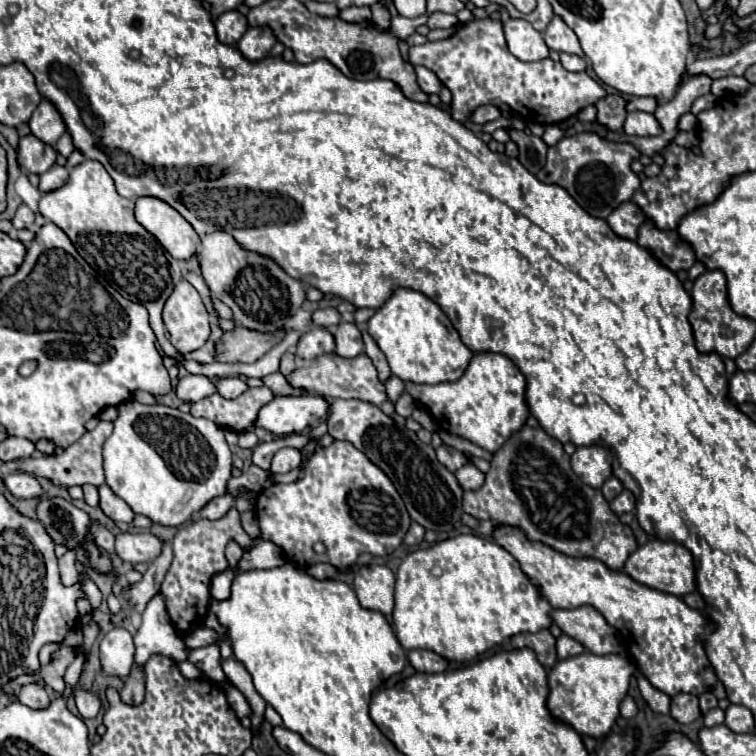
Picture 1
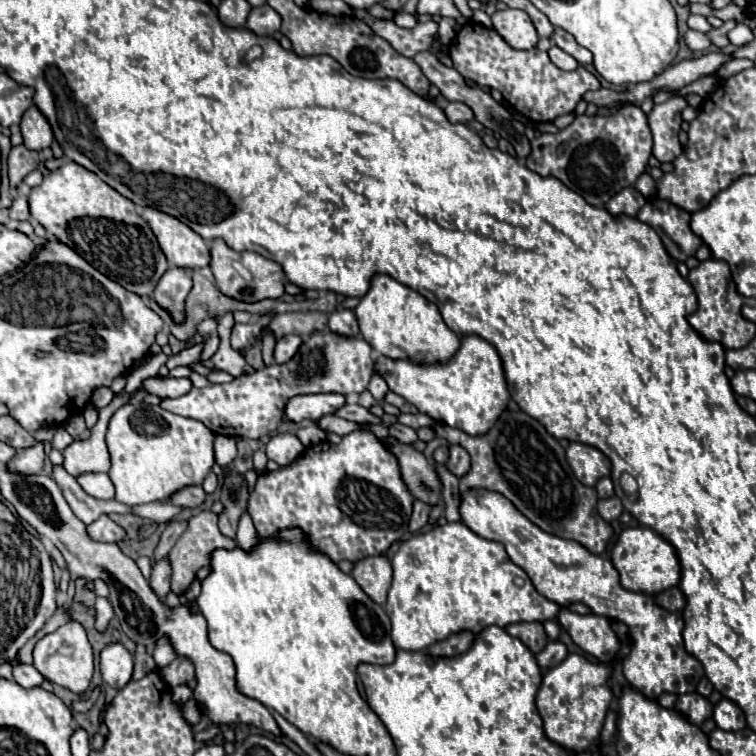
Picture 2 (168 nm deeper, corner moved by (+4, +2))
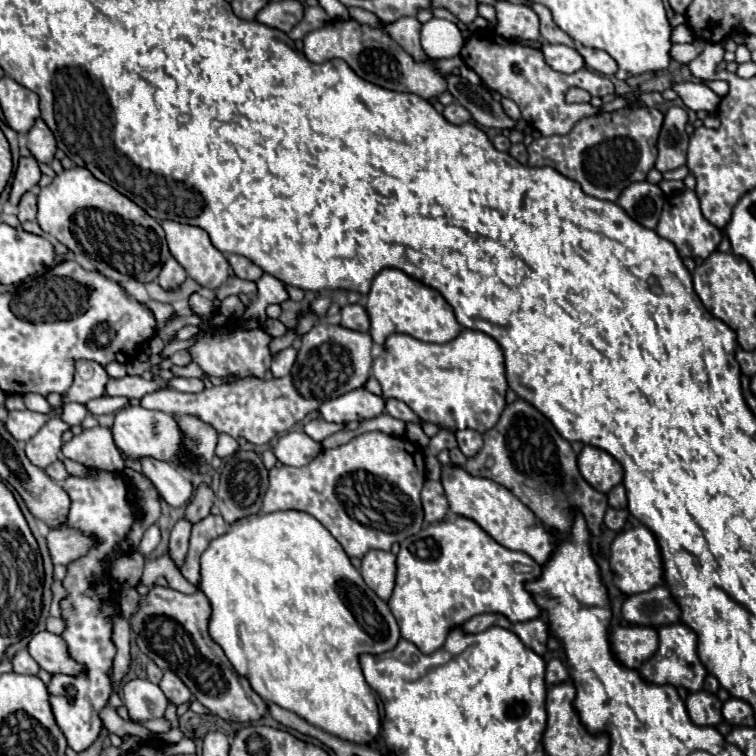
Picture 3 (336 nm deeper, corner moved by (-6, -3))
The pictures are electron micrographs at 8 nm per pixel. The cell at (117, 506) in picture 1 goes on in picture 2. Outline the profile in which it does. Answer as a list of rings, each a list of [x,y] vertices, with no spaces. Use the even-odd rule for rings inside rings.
[[[82,473],[76,477],[80,487],[96,497],[96,499],[112,499],[114,497],[114,485],[110,483],[108,473]]]

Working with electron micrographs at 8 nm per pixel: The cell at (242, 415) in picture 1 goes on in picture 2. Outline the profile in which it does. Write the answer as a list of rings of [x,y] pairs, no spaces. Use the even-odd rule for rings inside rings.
[[[314,331],[296,351],[294,359],[282,365],[268,365],[252,373],[242,373],[232,383],[210,385],[202,389],[190,389],[178,399],[162,399],[160,407],[202,421],[212,433],[228,437],[260,439],[276,431],[284,419],[286,403],[294,395],[302,393],[362,393],[372,377],[372,347],[360,337],[344,337],[338,333]]]

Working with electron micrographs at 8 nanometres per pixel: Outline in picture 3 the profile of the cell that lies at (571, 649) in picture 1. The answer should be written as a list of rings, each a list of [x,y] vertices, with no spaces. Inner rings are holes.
[[[552,658],[552,660],[546,664],[546,682],[548,682],[548,684],[560,684],[560,682],[566,682],[568,678],[570,678],[570,672],[568,672],[568,668],[564,666],[562,660]]]

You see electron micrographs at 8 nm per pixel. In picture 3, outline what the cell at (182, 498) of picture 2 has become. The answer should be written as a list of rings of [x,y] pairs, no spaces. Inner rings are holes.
[[[140,460],[140,466],[148,480],[156,486],[160,498],[170,506],[182,508],[192,500],[194,486],[184,470],[160,460]]]

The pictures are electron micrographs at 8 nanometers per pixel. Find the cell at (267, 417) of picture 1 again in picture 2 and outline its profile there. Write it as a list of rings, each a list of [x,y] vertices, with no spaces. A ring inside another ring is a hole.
[[[296,395],[286,405],[286,419],[290,421],[318,421],[328,413],[336,413],[346,403],[344,395]]]

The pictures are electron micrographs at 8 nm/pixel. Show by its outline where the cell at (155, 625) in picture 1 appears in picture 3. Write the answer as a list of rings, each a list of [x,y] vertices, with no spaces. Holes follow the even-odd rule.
[[[182,518],[170,532],[170,546],[168,546],[168,556],[174,560],[176,568],[184,564],[186,552],[188,552],[188,540],[190,540],[190,524]]]

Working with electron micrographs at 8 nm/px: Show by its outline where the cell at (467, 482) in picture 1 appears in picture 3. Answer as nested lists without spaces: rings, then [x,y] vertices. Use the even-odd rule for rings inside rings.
[[[472,430],[456,432],[456,440],[458,440],[458,448],[462,450],[462,454],[466,458],[474,458],[478,454],[478,450],[482,448],[482,436]]]

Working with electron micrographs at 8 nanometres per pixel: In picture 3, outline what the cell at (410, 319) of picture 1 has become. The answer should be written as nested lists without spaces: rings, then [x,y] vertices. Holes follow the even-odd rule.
[[[386,268],[374,278],[366,310],[370,316],[370,336],[378,346],[384,346],[386,338],[394,332],[408,334],[432,344],[450,342],[462,332],[462,326],[456,322],[450,304],[436,290],[420,284],[418,280],[412,280],[394,268]]]

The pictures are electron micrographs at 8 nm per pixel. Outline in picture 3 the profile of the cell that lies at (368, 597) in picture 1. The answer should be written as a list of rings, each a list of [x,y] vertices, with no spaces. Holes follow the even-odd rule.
[[[372,550],[362,558],[362,578],[382,600],[390,600],[396,586],[396,556],[392,552]]]

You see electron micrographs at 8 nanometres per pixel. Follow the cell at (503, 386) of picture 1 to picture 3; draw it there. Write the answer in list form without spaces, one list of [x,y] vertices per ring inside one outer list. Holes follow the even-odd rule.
[[[462,330],[458,338],[446,344],[426,344],[406,334],[392,334],[386,340],[386,346],[374,358],[372,374],[382,386],[384,398],[396,398],[408,404],[424,422],[440,424],[450,430],[476,430],[480,434],[488,432],[496,426],[500,414],[506,408],[506,368],[504,368],[504,354],[502,348],[486,336],[484,332],[476,330]]]

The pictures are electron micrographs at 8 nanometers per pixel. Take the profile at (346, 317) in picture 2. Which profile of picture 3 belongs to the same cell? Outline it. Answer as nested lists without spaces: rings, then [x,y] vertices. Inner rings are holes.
[[[348,304],[340,310],[340,314],[342,314],[340,326],[348,328],[348,330],[356,330],[356,332],[368,332],[370,330],[368,314],[360,304]]]

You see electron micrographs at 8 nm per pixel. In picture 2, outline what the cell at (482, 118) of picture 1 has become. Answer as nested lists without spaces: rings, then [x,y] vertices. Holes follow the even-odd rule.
[[[448,103],[444,113],[452,123],[468,123],[470,119],[474,119],[474,113],[464,103]]]

